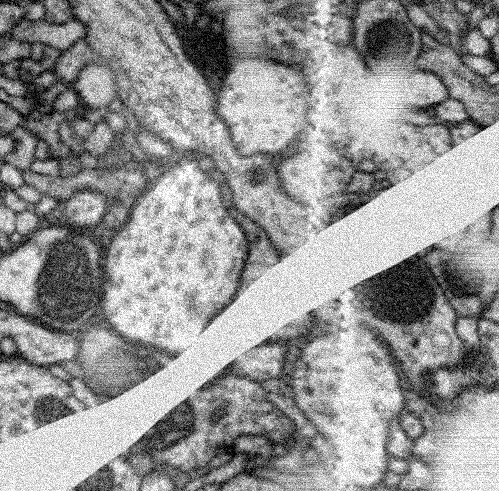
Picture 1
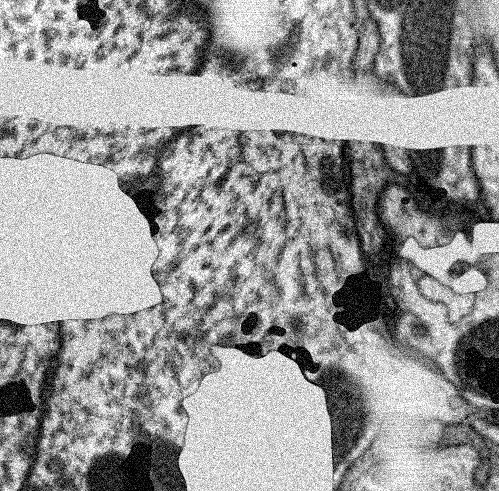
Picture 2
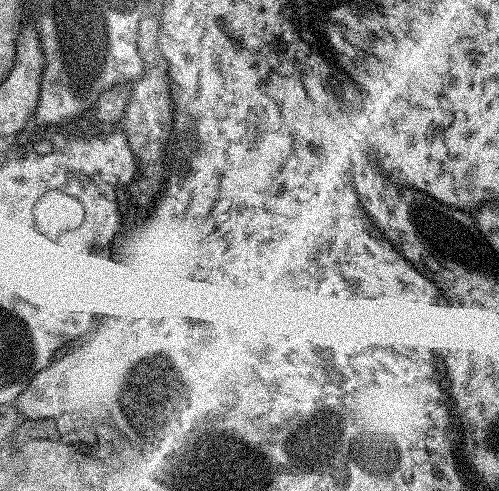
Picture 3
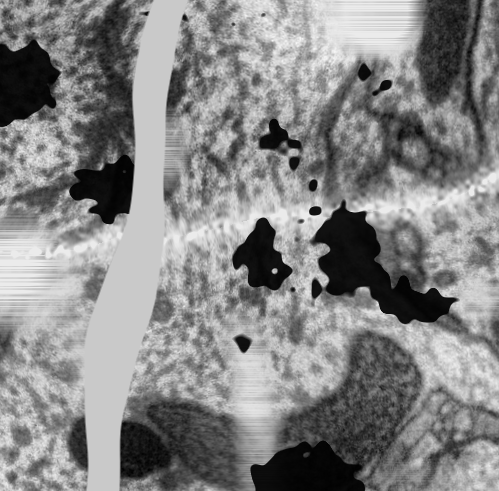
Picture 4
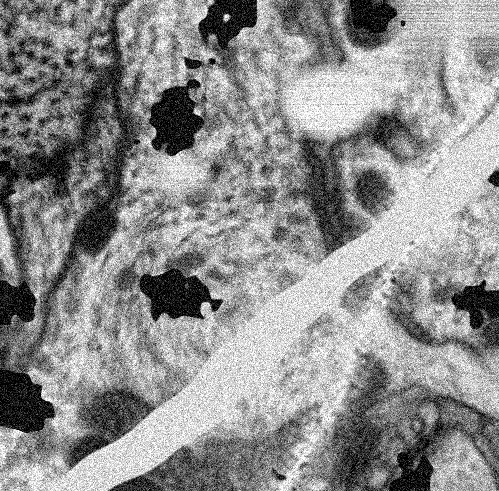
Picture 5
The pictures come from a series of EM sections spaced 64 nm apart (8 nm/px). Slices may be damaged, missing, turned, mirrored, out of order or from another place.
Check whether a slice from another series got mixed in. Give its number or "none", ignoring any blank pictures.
1

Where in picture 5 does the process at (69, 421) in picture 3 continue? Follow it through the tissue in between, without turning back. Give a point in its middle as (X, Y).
(427, 411)

